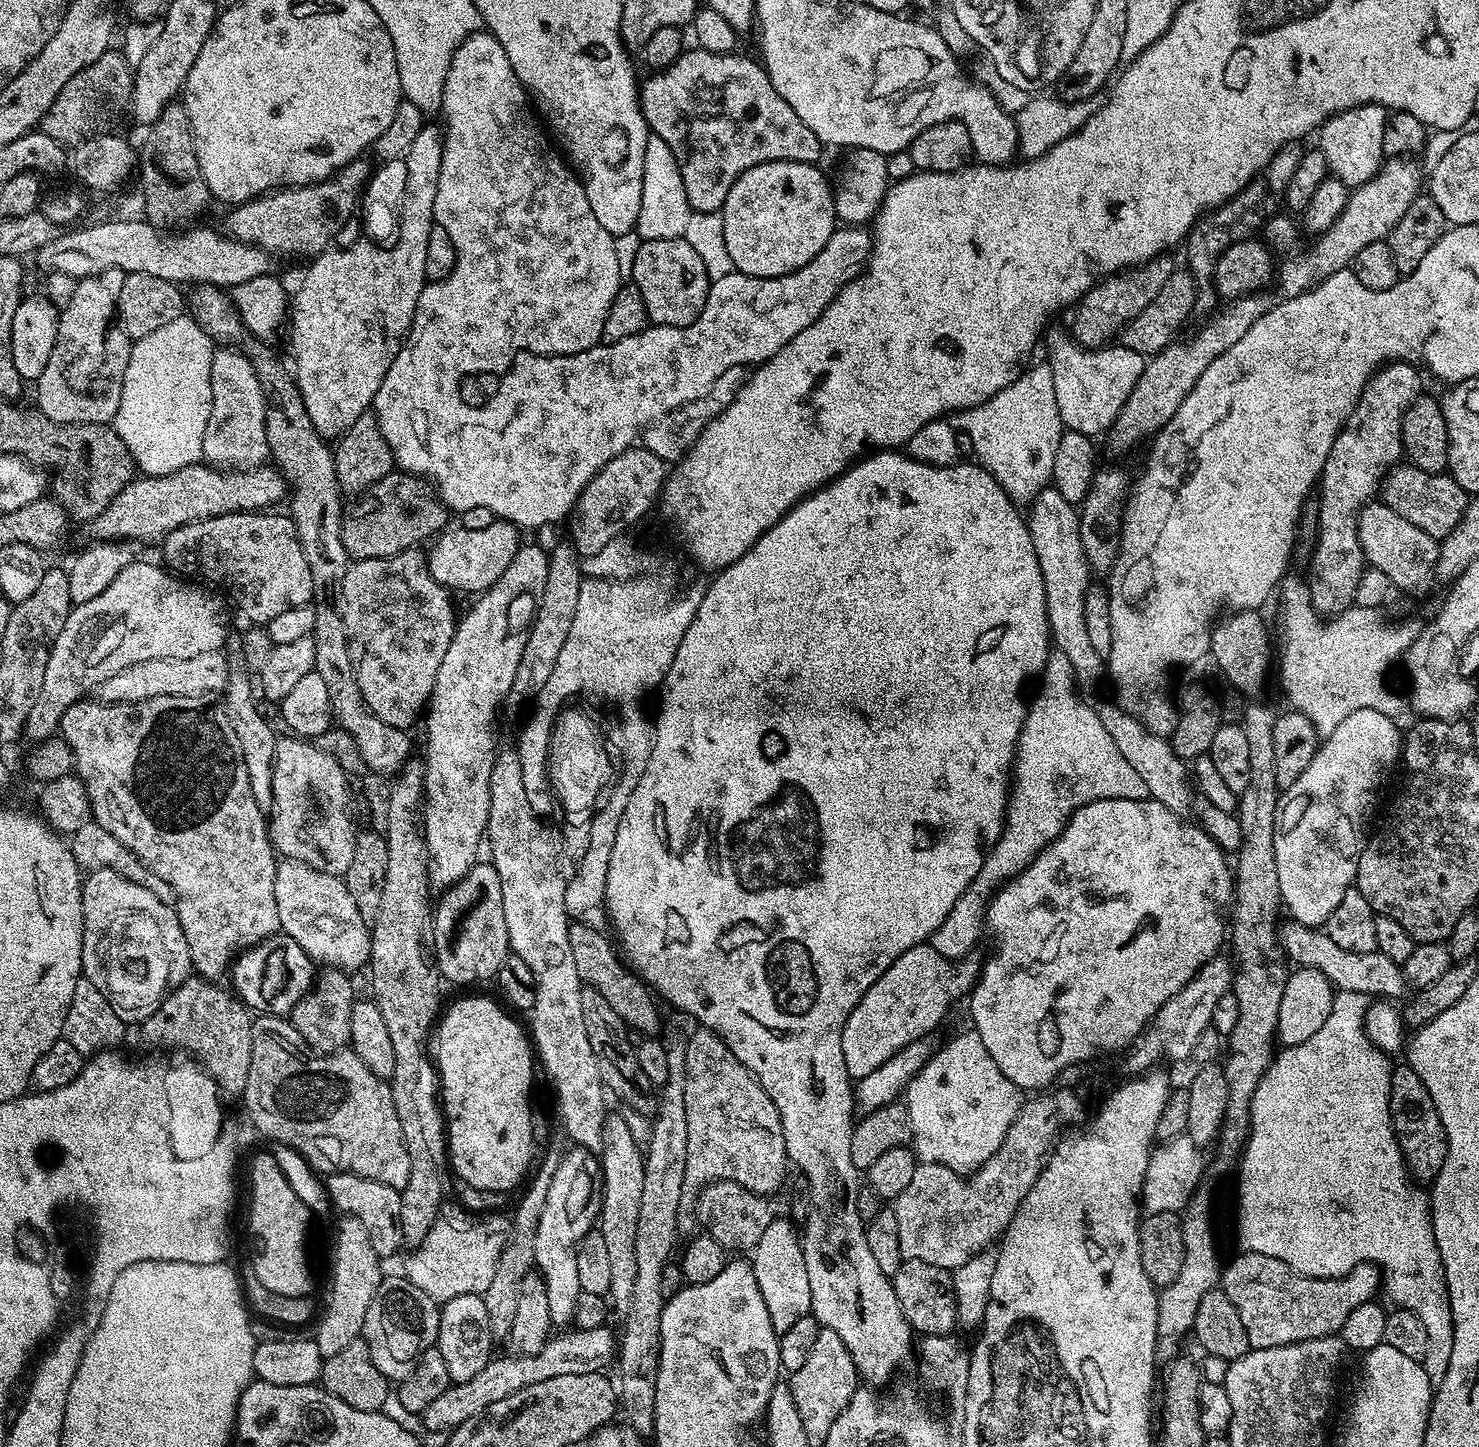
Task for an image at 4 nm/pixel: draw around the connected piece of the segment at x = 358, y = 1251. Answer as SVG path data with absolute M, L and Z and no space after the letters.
M341 1215L339 1219L336 1224L336 1241L332 1244L332 1289L328 1292L328 1305L314 1333L318 1350L325 1358L338 1354L338 1350L350 1346L350 1342L361 1339L366 1310L370 1310L370 1302L382 1279L381 1257L374 1254L374 1246L370 1246L370 1238L362 1222L353 1216Z

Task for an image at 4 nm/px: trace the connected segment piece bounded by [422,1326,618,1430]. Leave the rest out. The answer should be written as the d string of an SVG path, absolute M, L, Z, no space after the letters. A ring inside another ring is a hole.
M608 1326L595 1328L594 1330L564 1330L561 1331L564 1332L561 1336L559 1334L553 1335L542 1346L542 1350L538 1350L529 1356L519 1354L497 1355L489 1360L486 1366L482 1366L481 1372L474 1374L474 1378L470 1378L470 1382L452 1384L439 1398L434 1398L434 1402L430 1402L430 1406L426 1406L426 1410L422 1413L425 1429L451 1430L457 1428L459 1424L466 1422L466 1418L474 1418L482 1410L494 1406L494 1402L500 1401L501 1398L510 1398L510 1394L514 1394L526 1386L534 1386L534 1382L546 1382L546 1378L558 1378L558 1374L604 1372L607 1369L607 1364L610 1363L611 1365L613 1363L618 1352L618 1336L615 1331L612 1333L611 1330L613 1331Z

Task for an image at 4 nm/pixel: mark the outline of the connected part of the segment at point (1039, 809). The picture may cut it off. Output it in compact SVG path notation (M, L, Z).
M1052 650L1048 653L1048 660L1044 664L1044 670L1039 677L1040 689L1036 692L1036 697L1030 700L1024 714L1024 725L1020 731L1020 737L1016 743L1016 758L1012 766L1012 774L1010 777L1010 795L1008 797L1008 812L1004 815L1004 827L1002 835L991 845L990 851L984 857L984 865L982 870L974 878L974 882L964 891L958 898L958 902L954 902L954 910L950 910L950 914L946 918L946 922L942 922L940 929L942 934L971 934L974 930L981 930L982 919L988 910L988 902L992 899L997 888L1001 884L1009 881L1012 877L1018 875L1023 868L1035 858L1042 849L1050 842L1054 842L1054 838L1058 838L1058 834L1068 825L1068 819L1074 815L1079 808L1086 806L1090 802L1094 802L1097 798L1107 798L1110 796L1135 795L1139 789L1143 787L1142 778L1138 774L1134 774L1134 766L1130 766L1126 762L1126 758L1122 758L1122 750L1118 750L1118 746L1114 746L1114 738L1110 738L1106 726L1102 726L1095 707L1091 703L1085 702L1078 695L1076 687L1076 679L1074 678L1074 666L1070 666L1070 658L1066 658L1066 654L1062 654L1058 650Z

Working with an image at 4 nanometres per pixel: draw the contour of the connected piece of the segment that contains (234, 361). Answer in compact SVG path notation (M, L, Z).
M220 346L210 362L212 409L202 442L203 459L221 470L259 468L269 459L266 442L266 406L258 374L244 351L236 346Z

